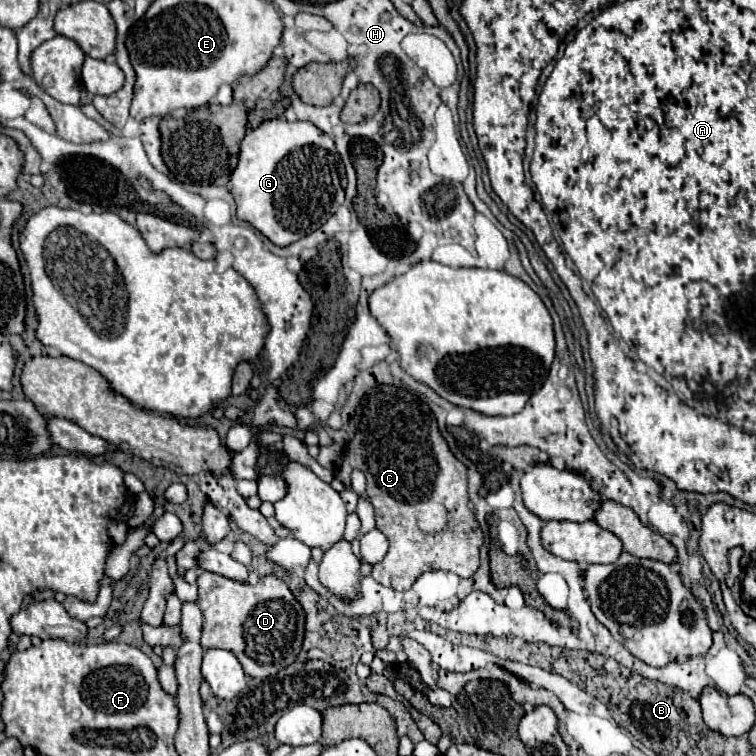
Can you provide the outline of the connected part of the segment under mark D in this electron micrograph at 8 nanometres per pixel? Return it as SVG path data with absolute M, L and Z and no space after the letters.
M200 574L198 604L204 614L200 636L204 650L224 648L234 652L244 672L252 678L270 678L278 674L278 670L290 666L290 662L296 662L304 642L306 612L288 584L278 576L268 574L252 586L222 578L220 574Z

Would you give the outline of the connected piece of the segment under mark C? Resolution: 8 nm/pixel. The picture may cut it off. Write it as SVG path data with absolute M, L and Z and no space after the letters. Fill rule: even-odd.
M380 384L362 398L356 408L354 422L356 436L348 442L344 462L336 476L346 486L350 486L350 472L354 468L360 468L366 474L366 492L372 498L376 528L390 542L384 560L372 566L372 578L394 590L410 590L416 578L428 570L448 570L460 578L470 578L480 566L480 546L484 544L484 532L480 530L480 524L470 508L468 468L450 452L438 430L432 410L404 388Z

